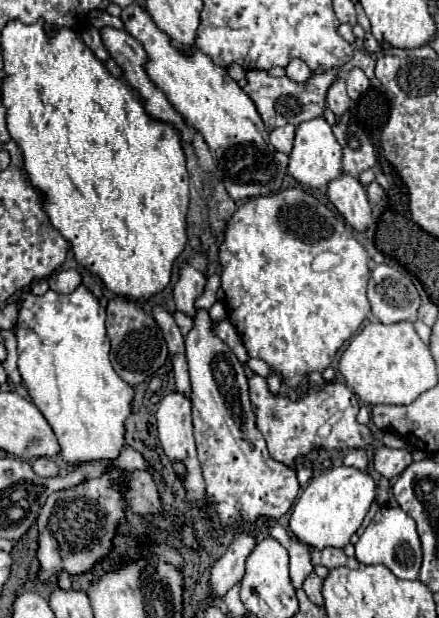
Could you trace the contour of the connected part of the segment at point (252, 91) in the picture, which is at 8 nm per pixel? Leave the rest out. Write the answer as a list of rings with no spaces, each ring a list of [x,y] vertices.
[[[248,71],[246,73],[246,87],[244,93],[254,101],[266,131],[272,131],[276,127],[282,127],[286,123],[300,125],[302,121],[308,121],[310,117],[320,117],[326,103],[326,89],[336,79],[334,71],[326,71],[322,75],[314,75],[308,83],[294,83],[288,77],[272,77],[266,71]]]

